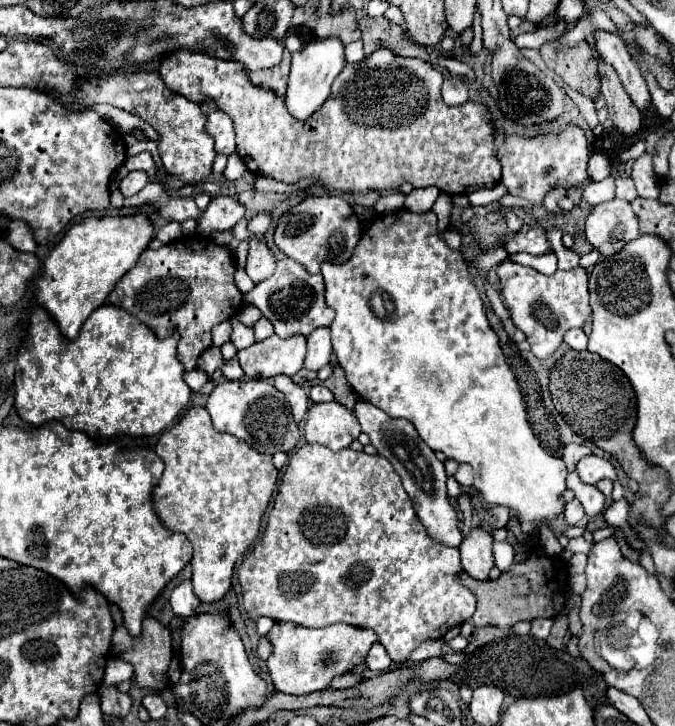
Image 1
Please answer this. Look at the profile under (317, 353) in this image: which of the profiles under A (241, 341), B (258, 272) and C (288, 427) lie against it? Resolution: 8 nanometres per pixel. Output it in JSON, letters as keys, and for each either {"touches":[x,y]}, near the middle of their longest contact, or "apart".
{"A":"apart","B":"apart","C":"apart"}

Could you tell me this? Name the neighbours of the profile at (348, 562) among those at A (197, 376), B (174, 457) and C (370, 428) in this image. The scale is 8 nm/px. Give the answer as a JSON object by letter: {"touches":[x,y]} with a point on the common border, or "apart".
{"A":"apart","B":{"touches":[250,547]},"C":{"touches":[413,503]}}

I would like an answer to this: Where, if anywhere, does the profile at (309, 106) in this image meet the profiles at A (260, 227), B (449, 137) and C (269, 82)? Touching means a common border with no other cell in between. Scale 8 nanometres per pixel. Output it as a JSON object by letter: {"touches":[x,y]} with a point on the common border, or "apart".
{"A":"apart","B":{"touches":[320,107]},"C":{"touches":[288,74]}}

